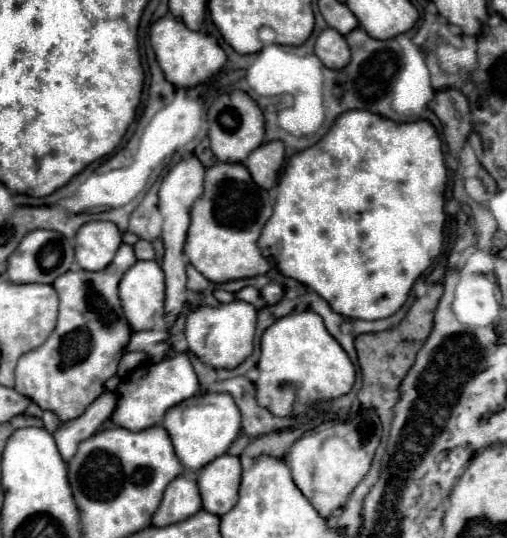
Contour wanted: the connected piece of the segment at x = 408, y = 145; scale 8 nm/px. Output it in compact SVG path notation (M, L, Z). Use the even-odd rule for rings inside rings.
M348 110L336 118L332 128L324 138L320 138L314 146L300 150L290 156L284 174L276 186L278 196L274 204L274 214L266 222L262 236L260 236L260 248L266 256L272 256L278 264L278 270L284 276L290 276L314 292L318 292L324 300L330 302L330 306L344 314L346 318L362 318L362 320L380 320L396 314L404 302L408 300L408 294L414 286L414 282L430 268L434 258L442 250L444 240L444 192L448 182L448 170L444 166L444 154L442 154L442 140L436 134L436 128L428 120L414 120L414 122L394 122L388 118L380 118L380 114L368 114L368 110Z

